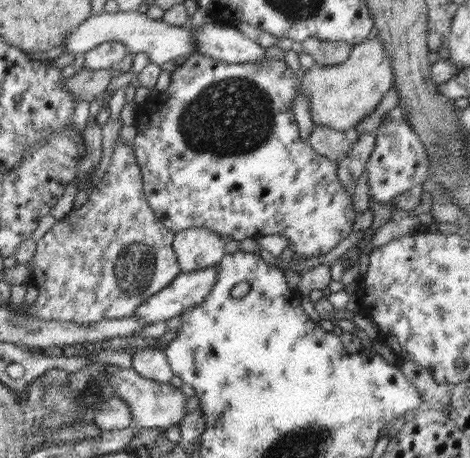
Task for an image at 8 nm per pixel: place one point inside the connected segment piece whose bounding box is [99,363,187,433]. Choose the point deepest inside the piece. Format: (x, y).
(153, 405)

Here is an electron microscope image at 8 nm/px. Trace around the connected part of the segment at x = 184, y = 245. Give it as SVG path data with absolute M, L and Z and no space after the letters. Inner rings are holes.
M210 229L180 230L173 238L173 249L182 271L200 270L219 264L225 238Z

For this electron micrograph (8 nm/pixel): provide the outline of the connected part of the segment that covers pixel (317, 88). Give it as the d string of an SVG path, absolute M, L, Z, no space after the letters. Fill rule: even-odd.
M377 37L351 48L346 62L334 66L313 66L297 78L298 91L310 99L310 115L314 125L323 125L330 129L354 132L354 128L365 117L371 115L382 98L394 86L392 59Z

